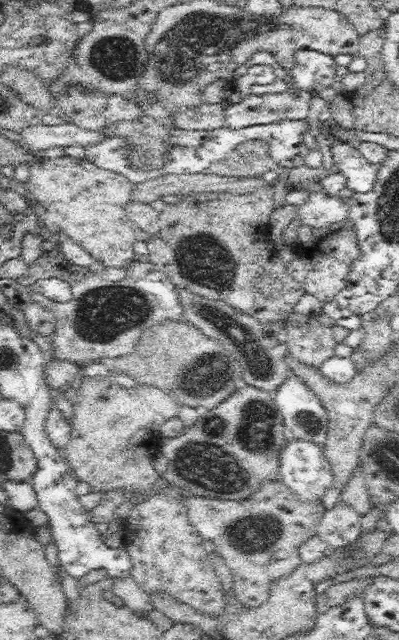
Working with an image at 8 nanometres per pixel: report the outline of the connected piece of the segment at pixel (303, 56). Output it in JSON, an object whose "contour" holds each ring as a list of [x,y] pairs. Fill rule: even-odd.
{"contour":[[[300,50],[296,53],[294,60],[288,64],[287,67],[282,68],[280,64],[272,57],[272,54],[267,54],[266,52],[261,54],[253,55],[246,63],[243,63],[242,66],[238,66],[234,71],[234,76],[230,79],[239,80],[242,75],[248,71],[249,67],[252,65],[264,64],[269,65],[272,67],[276,77],[275,80],[266,85],[266,86],[259,86],[259,85],[252,85],[251,86],[251,93],[256,95],[260,95],[262,93],[274,93],[276,91],[284,91],[284,87],[286,87],[286,79],[291,79],[294,81],[294,85],[299,87],[300,89],[305,89],[311,96],[318,96],[319,93],[326,89],[326,87],[330,87],[334,85],[334,82],[339,78],[336,76],[335,70],[335,62],[332,56],[328,54],[320,53],[316,50]]]}

